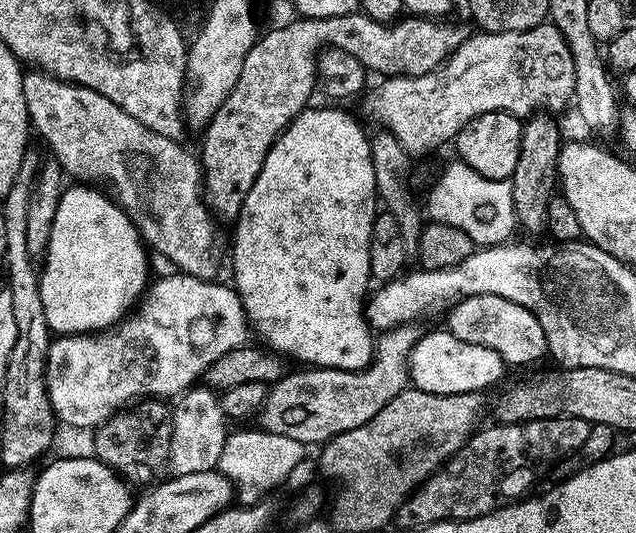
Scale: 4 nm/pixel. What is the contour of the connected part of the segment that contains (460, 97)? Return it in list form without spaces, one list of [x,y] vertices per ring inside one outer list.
[[[547,21],[536,25],[527,31],[509,31],[508,33],[492,33],[491,31],[482,31],[481,33],[471,34],[460,45],[460,49],[456,49],[451,55],[444,60],[441,67],[437,67],[435,71],[429,71],[418,77],[408,77],[407,75],[396,75],[386,77],[381,80],[379,87],[371,86],[365,92],[366,100],[362,103],[362,111],[371,119],[372,122],[378,123],[379,128],[388,130],[393,133],[400,141],[400,145],[404,145],[404,149],[410,152],[411,156],[418,157],[424,151],[430,150],[432,147],[438,147],[441,143],[449,144],[451,140],[458,134],[458,130],[464,125],[468,125],[468,121],[472,121],[478,115],[484,113],[492,113],[493,111],[507,111],[510,115],[519,117],[529,117],[535,114],[536,109],[545,109],[550,113],[559,113],[566,107],[566,102],[571,102],[572,92],[574,90],[574,58],[568,49],[568,45],[564,41],[564,37],[560,33],[560,29],[556,29],[553,23]]]

